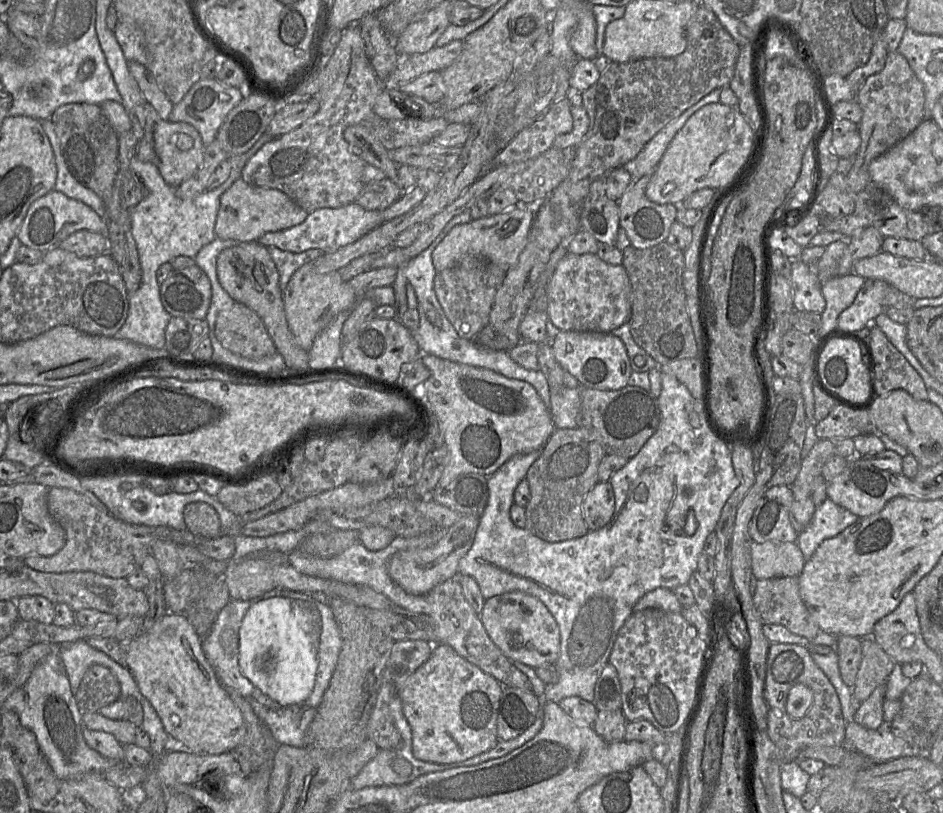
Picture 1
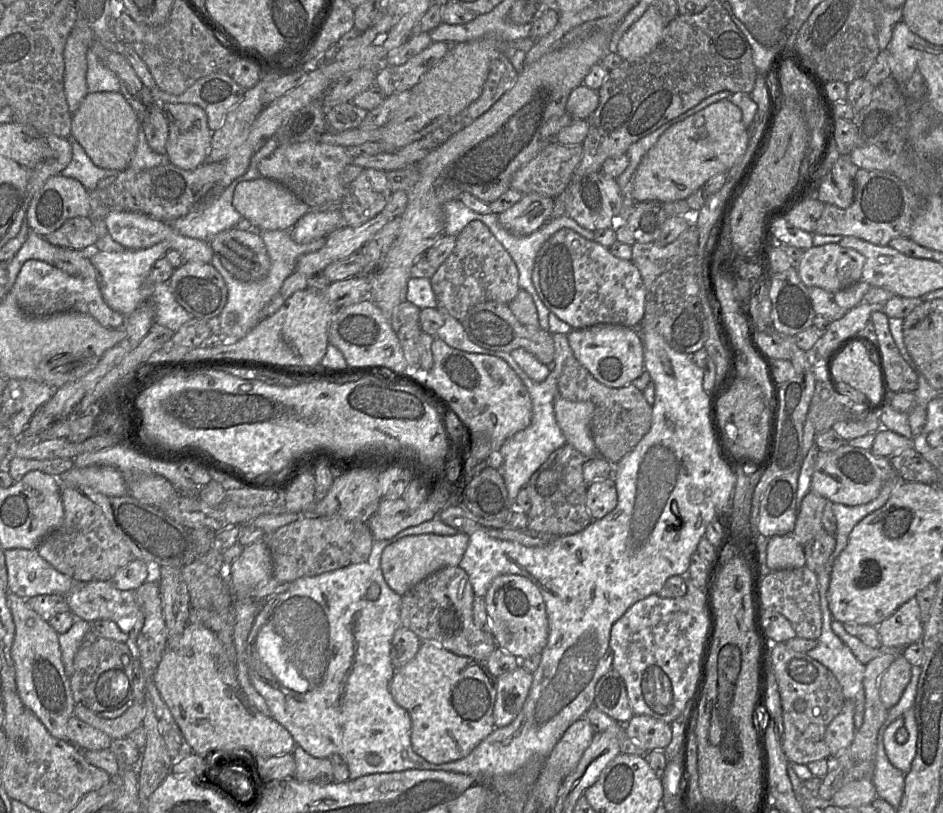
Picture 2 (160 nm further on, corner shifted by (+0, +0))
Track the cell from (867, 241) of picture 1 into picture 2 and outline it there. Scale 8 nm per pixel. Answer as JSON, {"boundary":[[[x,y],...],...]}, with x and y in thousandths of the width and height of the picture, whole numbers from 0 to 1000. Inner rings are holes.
{"boundary":[[[878,299],[854,308],[845,325],[845,333],[849,346],[856,353],[870,353],[887,360],[913,344],[917,321],[917,315],[907,306],[891,303],[888,299]]]}

